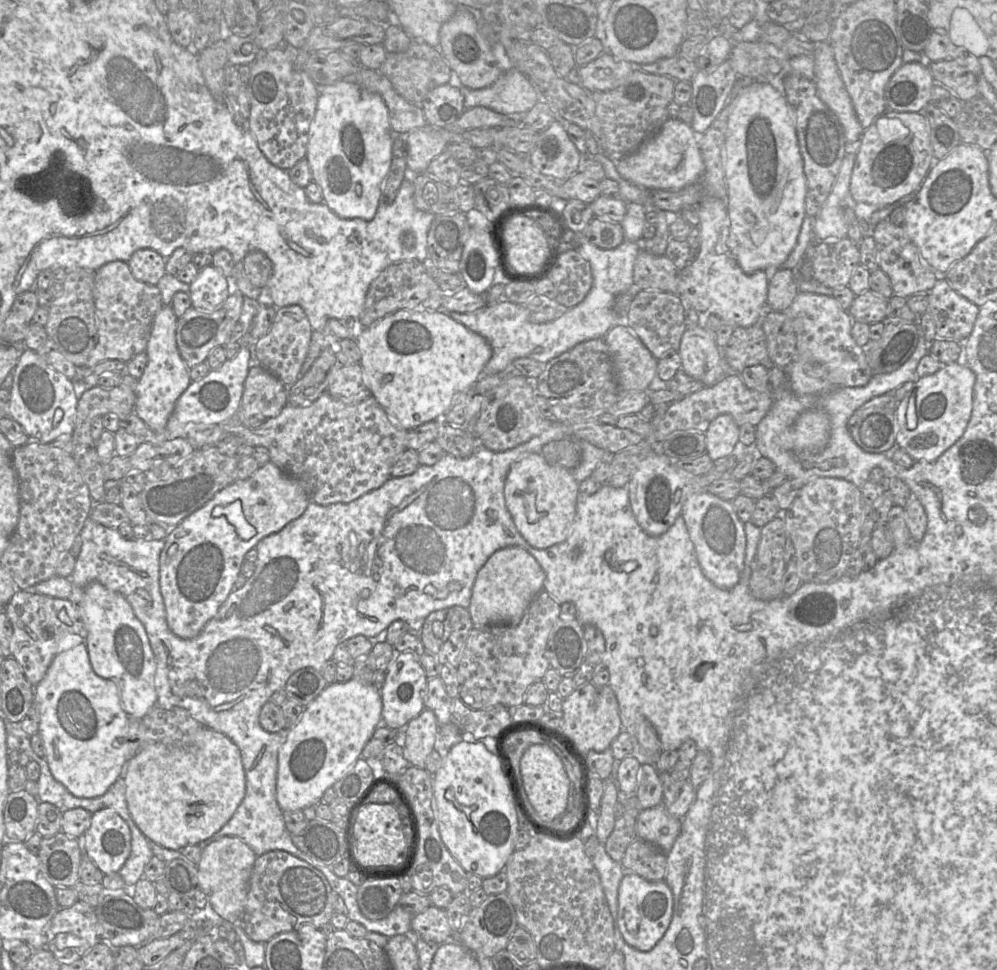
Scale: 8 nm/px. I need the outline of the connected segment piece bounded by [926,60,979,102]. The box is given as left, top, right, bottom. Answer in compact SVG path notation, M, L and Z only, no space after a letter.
M954 60L926 63L935 83L950 89L962 102L979 96L977 77L965 66Z

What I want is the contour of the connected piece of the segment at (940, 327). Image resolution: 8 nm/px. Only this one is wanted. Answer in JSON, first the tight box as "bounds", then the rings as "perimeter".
{"bounds":[929,276,980,343],"perimeter":[[[939,276],[929,291],[929,313],[935,323],[936,338],[963,343],[973,330],[980,307],[955,291],[944,276]]]}

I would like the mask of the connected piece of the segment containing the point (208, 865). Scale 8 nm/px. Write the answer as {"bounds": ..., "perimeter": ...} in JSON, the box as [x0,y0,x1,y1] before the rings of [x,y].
{"bounds":[197,836,256,924],"perimeter":[[[235,836],[221,837],[202,849],[197,865],[201,890],[207,895],[214,911],[232,924],[238,923],[243,914],[256,857],[250,846]]]}

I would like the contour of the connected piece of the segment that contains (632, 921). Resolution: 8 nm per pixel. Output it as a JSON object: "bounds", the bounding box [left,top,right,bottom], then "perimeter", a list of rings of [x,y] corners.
{"bounds":[618,873,674,952],"perimeter":[[[625,873],[618,889],[618,926],[625,942],[631,947],[647,952],[665,936],[671,926],[674,899],[665,882],[648,881],[635,873]]]}

